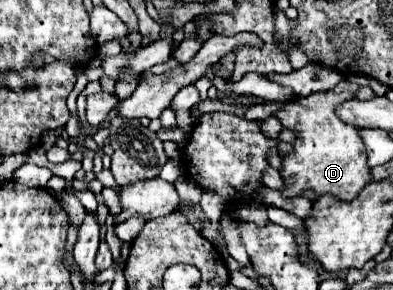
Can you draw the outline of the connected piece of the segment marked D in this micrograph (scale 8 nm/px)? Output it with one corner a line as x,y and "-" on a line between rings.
344,78
343,82
339,82
327,94
311,94
309,98
299,98
297,102
293,100
283,110
275,112
283,126
293,128
297,132
297,140
293,142
295,152
283,156
281,176
287,184
283,196
293,198
301,190
311,188
319,194
333,194
339,200
351,200
357,198
361,188
373,182
371,168
367,164
365,142
361,138
359,128
347,126
335,112
339,104
355,98
357,90
359,84

